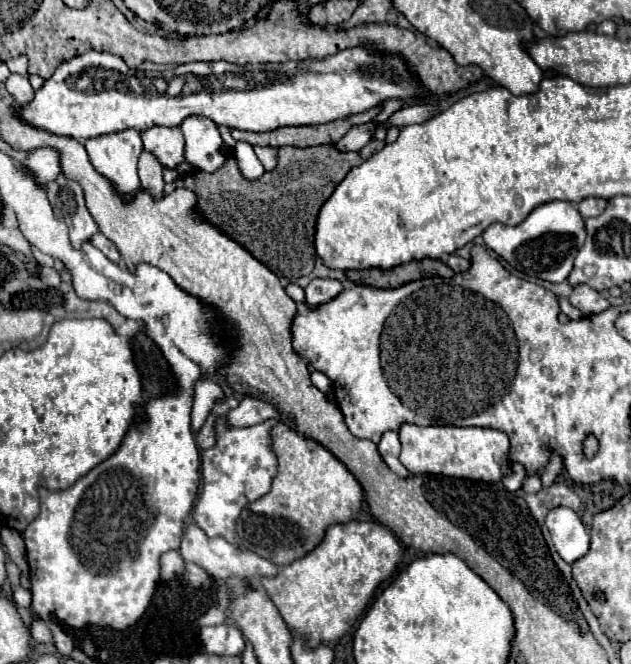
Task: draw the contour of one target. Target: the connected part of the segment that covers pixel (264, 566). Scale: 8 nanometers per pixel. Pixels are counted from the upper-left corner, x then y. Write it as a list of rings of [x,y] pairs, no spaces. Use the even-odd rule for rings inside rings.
[[[188,524],[184,534],[182,534],[182,540],[180,540],[180,548],[178,548],[180,556],[184,558],[184,562],[194,562],[198,564],[200,568],[204,568],[212,578],[216,580],[226,580],[228,576],[240,576],[240,578],[252,578],[252,576],[276,576],[278,568],[260,558],[258,554],[254,552],[248,552],[248,550],[240,550],[236,548],[234,544],[226,542],[224,538],[208,538],[196,524]]]

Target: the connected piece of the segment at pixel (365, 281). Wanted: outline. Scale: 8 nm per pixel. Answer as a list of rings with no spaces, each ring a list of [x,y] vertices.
[[[424,258],[424,260],[414,260],[402,266],[396,266],[392,270],[378,270],[378,268],[370,268],[370,270],[350,270],[346,272],[348,280],[352,280],[358,286],[372,286],[372,288],[398,288],[402,284],[408,284],[412,280],[424,278],[424,276],[442,276],[442,278],[450,278],[454,276],[454,272],[440,260],[432,260],[432,258]]]

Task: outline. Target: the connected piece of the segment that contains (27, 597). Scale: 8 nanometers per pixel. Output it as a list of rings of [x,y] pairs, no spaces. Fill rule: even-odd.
[[[16,588],[14,594],[12,594],[12,600],[18,606],[18,610],[28,610],[30,602],[32,602],[32,594],[28,590],[24,590],[24,588]]]

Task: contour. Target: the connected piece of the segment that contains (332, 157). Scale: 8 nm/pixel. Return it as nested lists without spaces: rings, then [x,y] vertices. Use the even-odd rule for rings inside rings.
[[[370,140],[358,152],[336,152],[328,146],[282,146],[276,150],[278,164],[274,170],[264,172],[258,180],[246,180],[238,168],[236,158],[228,158],[216,172],[192,172],[166,184],[164,192],[188,188],[196,194],[194,212],[216,226],[222,234],[230,236],[246,248],[256,260],[268,266],[278,278],[296,280],[314,268],[314,226],[320,206],[330,198],[334,188],[344,180],[350,168],[362,164],[374,152],[384,148],[384,140]]]

